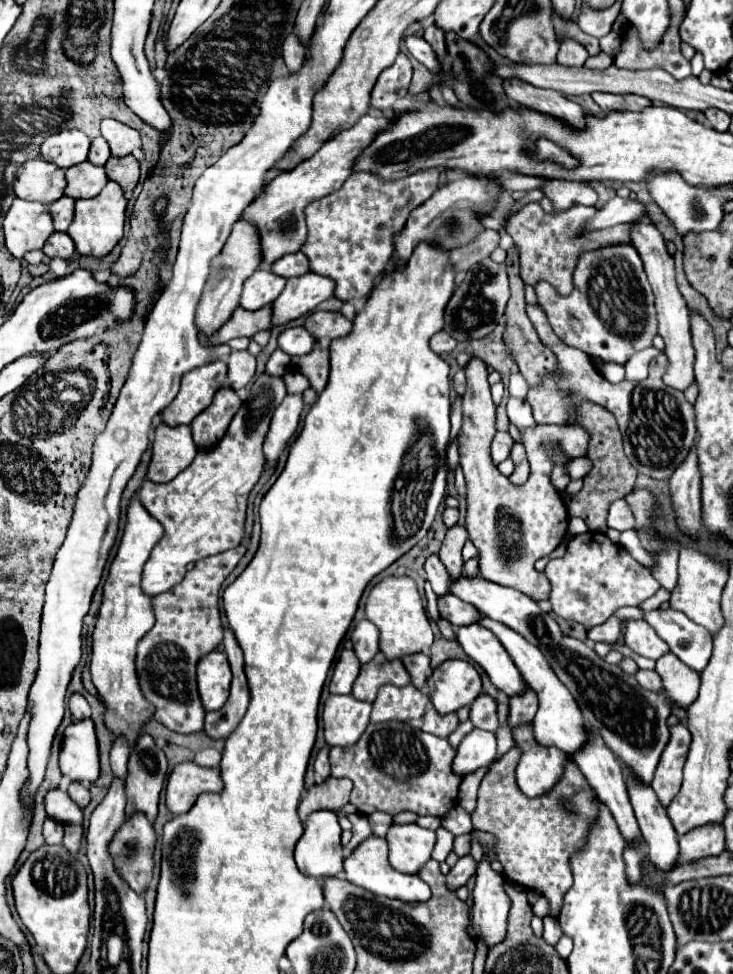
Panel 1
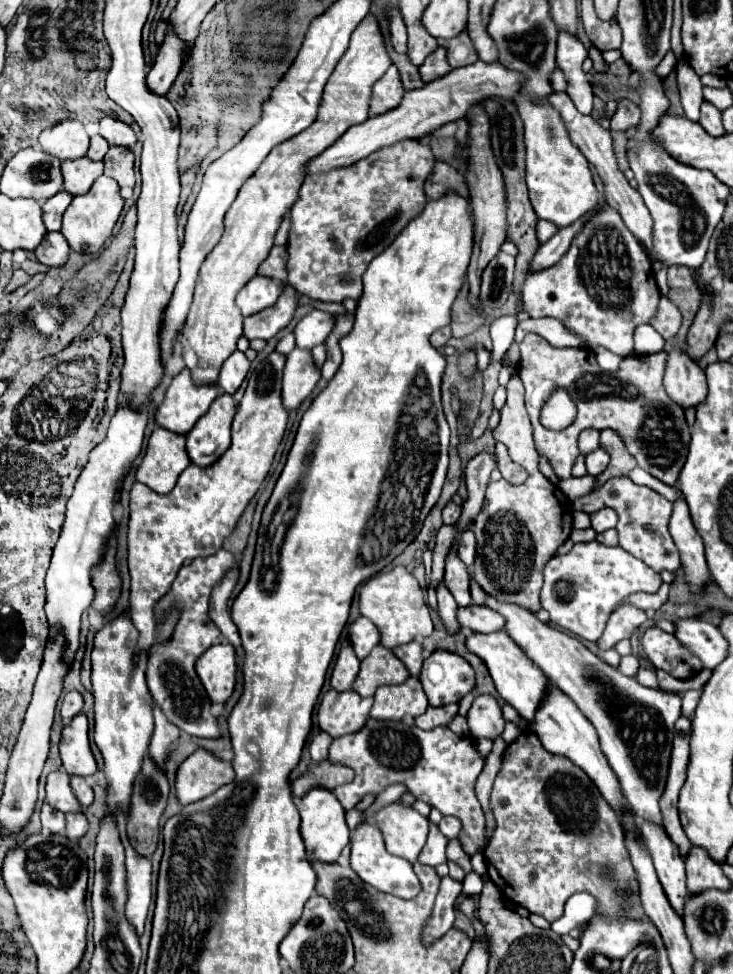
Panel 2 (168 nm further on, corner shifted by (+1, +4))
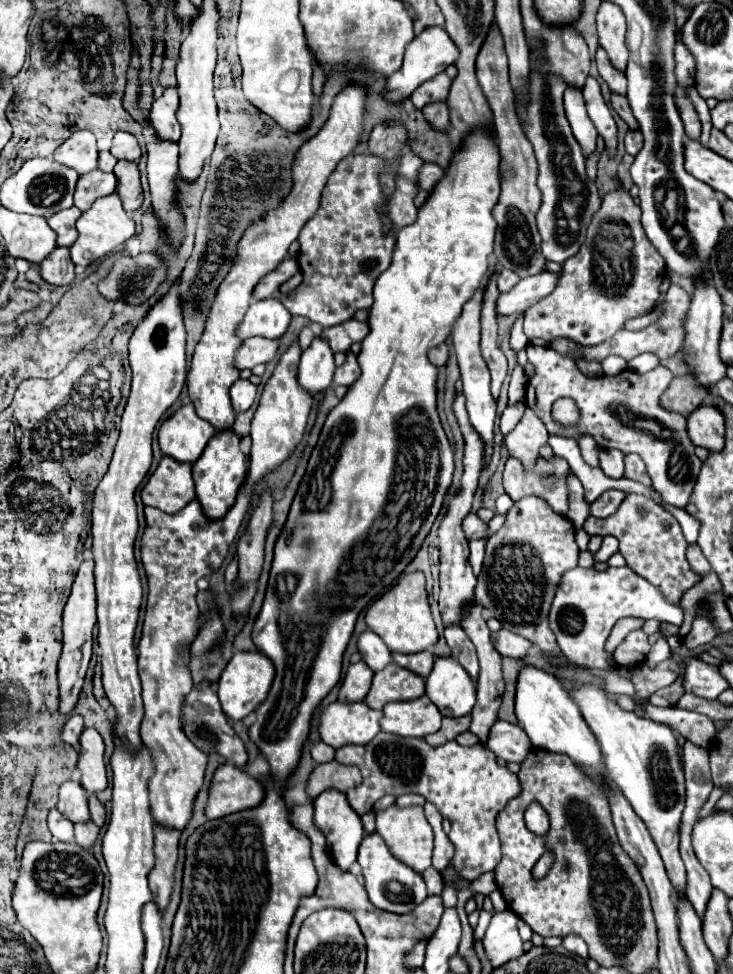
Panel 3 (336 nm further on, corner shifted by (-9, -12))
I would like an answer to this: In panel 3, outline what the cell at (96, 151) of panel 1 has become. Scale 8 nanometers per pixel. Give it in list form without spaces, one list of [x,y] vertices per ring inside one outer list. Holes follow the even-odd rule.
[[[102,150],[100,152],[100,158],[98,158],[98,168],[102,172],[112,172],[114,170],[114,164],[116,164],[116,158],[108,150]]]

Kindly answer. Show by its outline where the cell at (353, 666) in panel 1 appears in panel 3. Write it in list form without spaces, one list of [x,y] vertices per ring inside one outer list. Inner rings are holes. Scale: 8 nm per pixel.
[[[362,660],[356,662],[356,664],[350,664],[348,672],[342,680],[338,700],[340,702],[360,702],[360,700],[364,700],[368,690],[370,690],[372,676],[374,676],[374,672]]]

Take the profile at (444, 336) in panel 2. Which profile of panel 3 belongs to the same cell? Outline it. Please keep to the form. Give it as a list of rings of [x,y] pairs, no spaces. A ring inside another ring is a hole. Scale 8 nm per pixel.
[[[438,344],[438,346],[434,346],[432,350],[428,350],[428,360],[434,364],[434,366],[444,366],[446,364],[446,360],[448,360],[448,348],[446,348],[446,344]]]

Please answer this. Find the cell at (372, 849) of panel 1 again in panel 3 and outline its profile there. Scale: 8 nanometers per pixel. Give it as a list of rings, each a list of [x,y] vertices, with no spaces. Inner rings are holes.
[[[378,832],[364,836],[360,850],[358,850],[358,864],[362,866],[362,876],[364,876],[364,884],[366,884],[370,902],[380,910],[404,914],[404,912],[410,912],[412,908],[416,908],[418,904],[422,904],[428,896],[422,874],[418,874],[416,870],[412,870],[406,864],[402,864],[400,860],[396,860],[392,856],[392,852],[388,850],[384,838]]]

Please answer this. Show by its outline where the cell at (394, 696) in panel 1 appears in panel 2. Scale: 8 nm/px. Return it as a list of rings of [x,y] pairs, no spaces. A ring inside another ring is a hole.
[[[408,678],[398,686],[380,686],[374,696],[370,716],[376,720],[402,720],[404,714],[420,716],[428,708],[428,698],[418,678]]]

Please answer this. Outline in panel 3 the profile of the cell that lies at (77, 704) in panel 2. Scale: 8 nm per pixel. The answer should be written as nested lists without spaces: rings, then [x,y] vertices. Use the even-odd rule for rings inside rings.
[[[74,714],[74,716],[64,724],[64,728],[62,728],[62,742],[66,742],[66,744],[78,748],[78,738],[80,738],[82,730],[84,730],[82,716]]]

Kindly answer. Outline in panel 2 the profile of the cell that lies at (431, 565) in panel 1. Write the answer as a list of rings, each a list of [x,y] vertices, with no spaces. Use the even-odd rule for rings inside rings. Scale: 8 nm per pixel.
[[[438,582],[436,596],[438,596],[438,614],[440,614],[442,622],[446,624],[448,632],[458,632],[460,630],[460,624],[456,620],[456,608],[458,608],[458,604],[456,604],[454,596],[450,594],[450,590],[446,588],[444,582]]]

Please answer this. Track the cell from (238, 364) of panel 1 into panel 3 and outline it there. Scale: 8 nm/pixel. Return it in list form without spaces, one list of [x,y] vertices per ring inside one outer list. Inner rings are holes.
[[[236,380],[230,386],[230,400],[234,406],[234,412],[244,412],[252,406],[256,398],[256,386],[250,380]]]

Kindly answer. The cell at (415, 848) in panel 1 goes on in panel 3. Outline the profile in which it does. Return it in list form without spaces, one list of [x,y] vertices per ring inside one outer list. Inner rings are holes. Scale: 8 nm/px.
[[[392,804],[386,810],[378,810],[376,812],[376,832],[380,836],[384,836],[388,848],[392,848],[392,854],[400,862],[406,862],[416,872],[424,872],[426,868],[432,866],[434,834],[432,834],[432,826],[428,824],[428,820],[424,816],[422,806],[398,806],[398,804]]]

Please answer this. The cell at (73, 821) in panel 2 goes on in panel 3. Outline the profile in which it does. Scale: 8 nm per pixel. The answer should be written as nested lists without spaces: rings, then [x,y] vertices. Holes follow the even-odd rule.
[[[92,820],[74,824],[74,830],[76,830],[76,844],[82,846],[82,848],[86,848],[86,850],[94,844],[94,840],[96,840],[98,834],[100,834],[100,828],[98,828]]]

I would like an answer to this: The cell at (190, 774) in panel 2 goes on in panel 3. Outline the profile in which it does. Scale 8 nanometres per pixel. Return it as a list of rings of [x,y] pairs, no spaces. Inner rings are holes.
[[[222,764],[212,780],[206,816],[222,818],[234,812],[256,808],[264,800],[264,784],[234,764]]]

